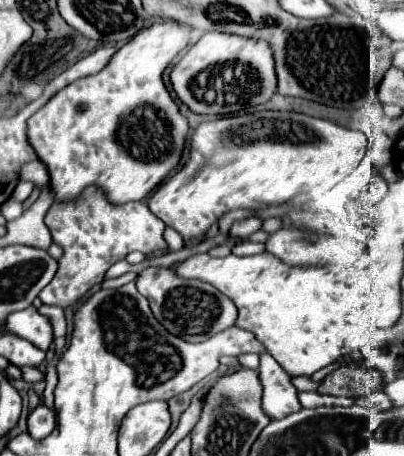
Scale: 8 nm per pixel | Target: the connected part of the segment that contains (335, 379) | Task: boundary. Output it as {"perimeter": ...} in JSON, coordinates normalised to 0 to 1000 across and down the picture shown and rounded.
{"perimeter":[[[834,807],[824,820],[809,820],[785,851],[795,864],[814,868],[869,868],[889,873],[913,864],[923,851],[948,842],[948,820],[908,807]]]}

